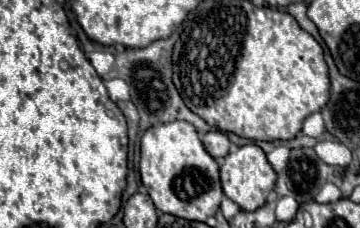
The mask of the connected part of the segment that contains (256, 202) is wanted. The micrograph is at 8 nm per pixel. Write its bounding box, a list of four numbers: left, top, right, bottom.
[220,144,276,212]

